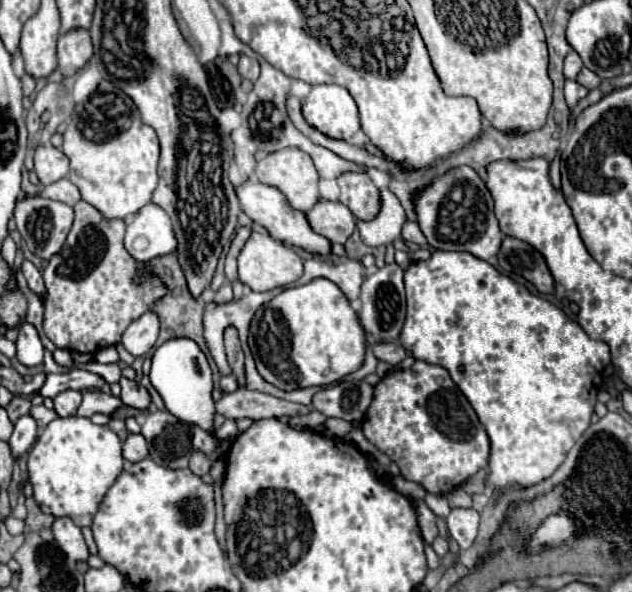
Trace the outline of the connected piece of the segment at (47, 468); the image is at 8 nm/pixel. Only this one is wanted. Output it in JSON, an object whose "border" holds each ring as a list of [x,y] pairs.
{"border":[[[71,416],[53,420],[29,452],[29,482],[41,512],[55,518],[71,518],[79,528],[91,526],[107,488],[123,470],[121,440],[109,426],[97,426],[89,418]]]}

